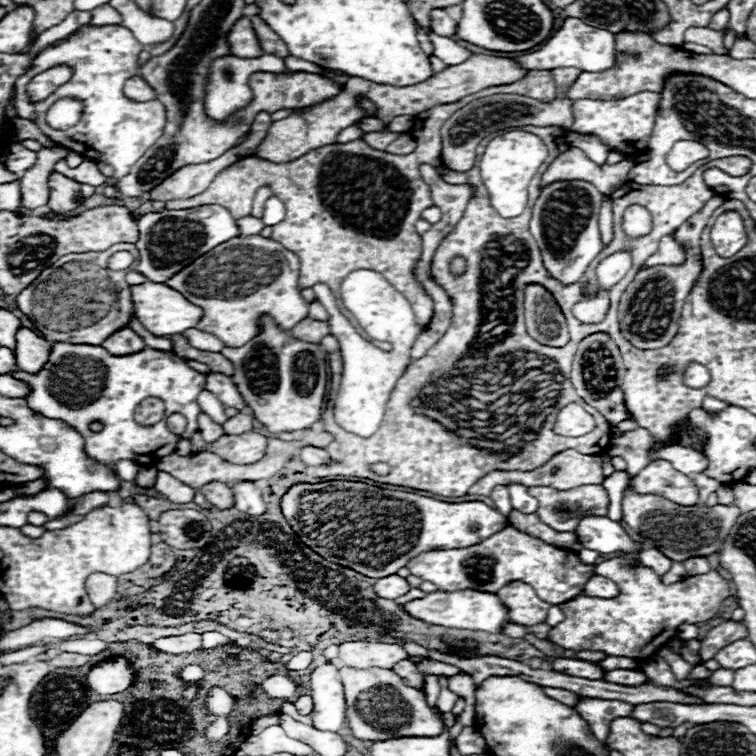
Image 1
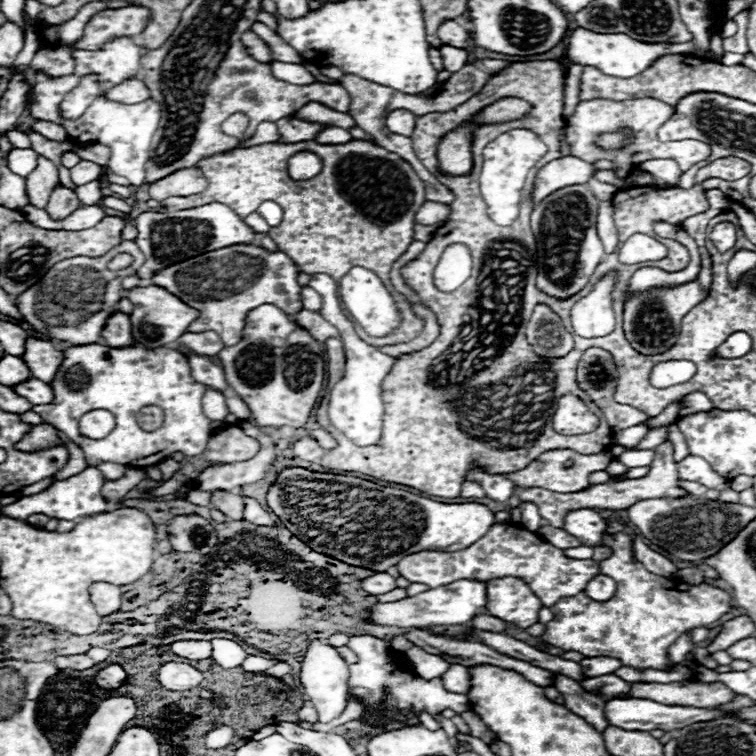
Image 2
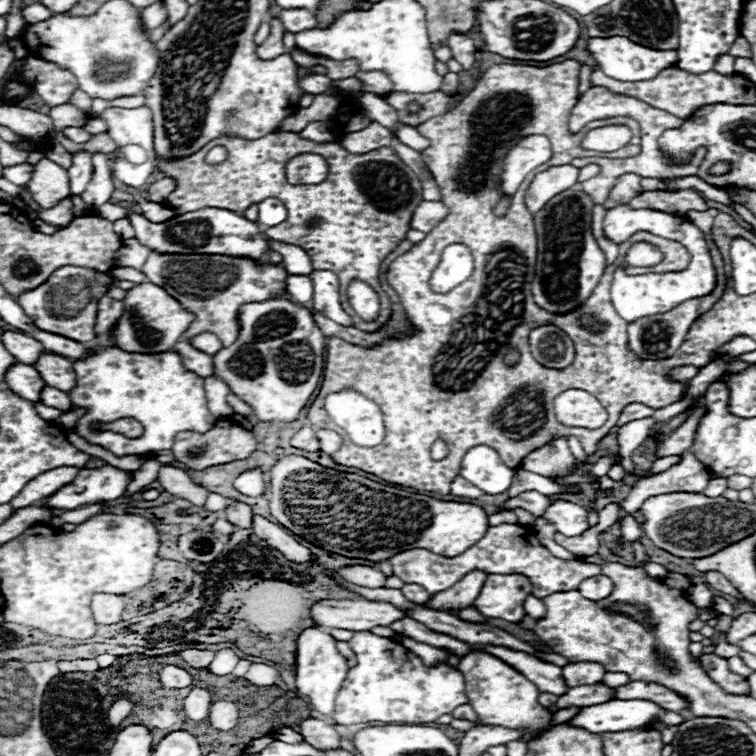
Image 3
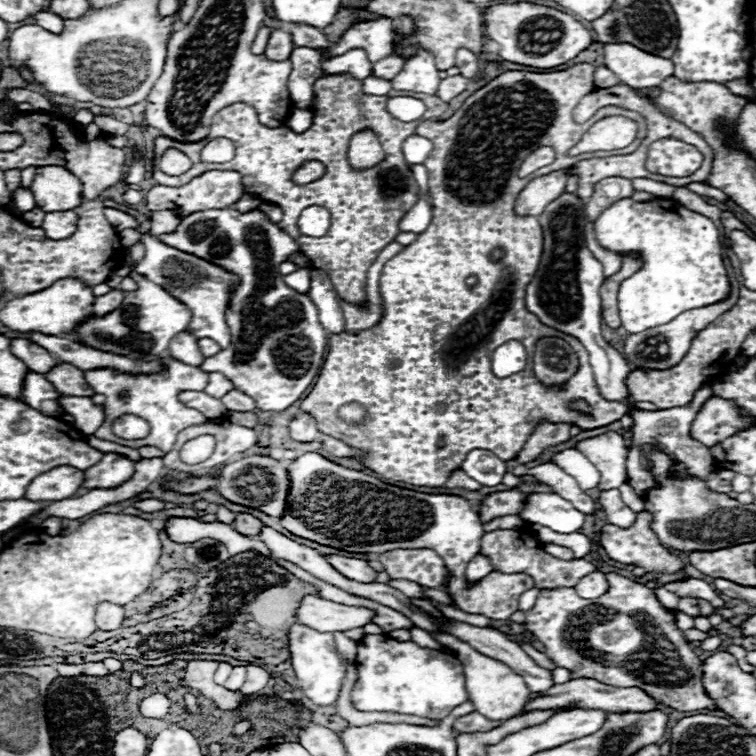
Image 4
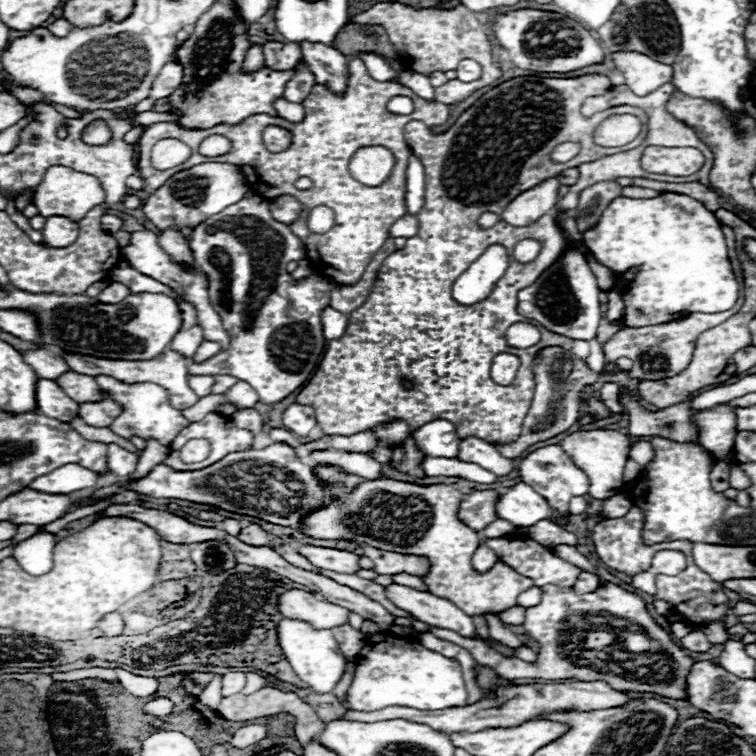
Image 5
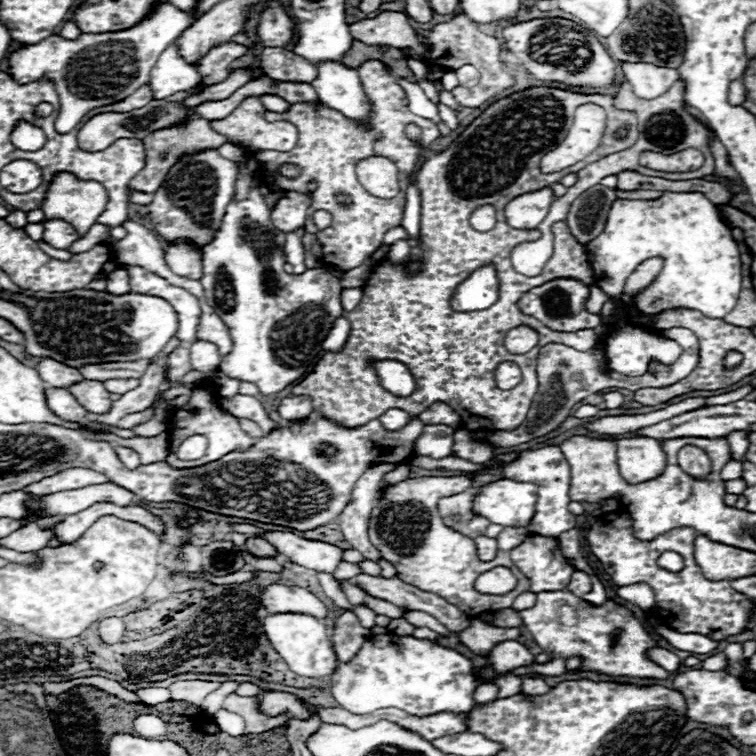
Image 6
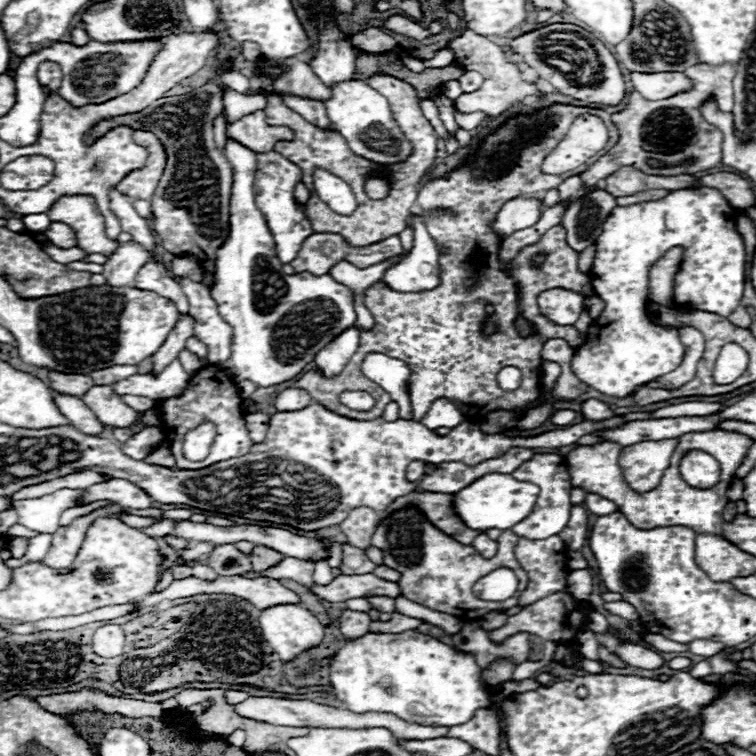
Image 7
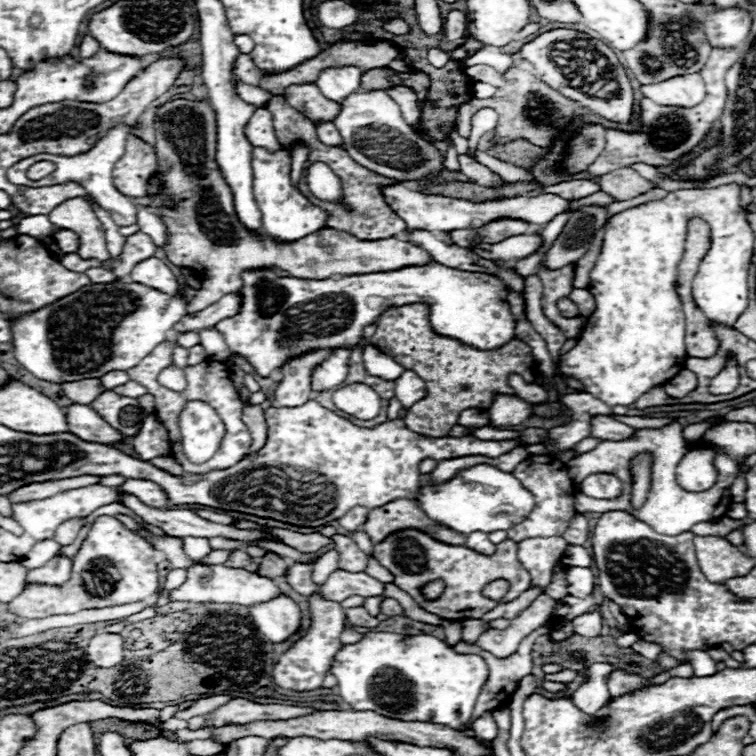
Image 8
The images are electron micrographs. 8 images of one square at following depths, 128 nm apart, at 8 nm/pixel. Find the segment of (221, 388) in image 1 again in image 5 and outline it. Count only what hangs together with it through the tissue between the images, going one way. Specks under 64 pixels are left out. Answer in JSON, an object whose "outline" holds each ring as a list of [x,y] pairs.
{"outline":[[[178,300],[178,304],[180,304],[180,310],[182,310],[182,328],[172,338],[170,348],[174,352],[180,352],[184,358],[192,360],[198,346],[202,344],[202,328],[196,324],[194,306],[190,302],[184,302],[184,300]]]}

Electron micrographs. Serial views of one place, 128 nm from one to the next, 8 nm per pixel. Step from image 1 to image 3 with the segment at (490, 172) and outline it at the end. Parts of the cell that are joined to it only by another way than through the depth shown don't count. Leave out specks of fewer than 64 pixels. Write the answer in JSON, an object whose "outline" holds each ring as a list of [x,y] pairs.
{"outline":[[[522,136],[514,146],[510,146],[500,174],[500,182],[506,198],[502,198],[496,204],[494,208],[496,216],[504,216],[508,212],[512,204],[512,196],[518,190],[520,182],[526,178],[526,174],[536,166],[548,162],[550,156],[552,156],[552,148],[548,138],[544,136]]]}

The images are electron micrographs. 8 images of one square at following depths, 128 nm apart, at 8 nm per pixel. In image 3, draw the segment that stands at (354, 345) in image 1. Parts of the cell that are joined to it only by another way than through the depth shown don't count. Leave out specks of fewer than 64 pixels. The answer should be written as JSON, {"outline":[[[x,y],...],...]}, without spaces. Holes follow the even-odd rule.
{"outline":[[[314,270],[310,274],[314,286],[312,306],[324,314],[326,318],[334,320],[340,326],[352,326],[352,318],[340,306],[340,292],[338,292],[338,278],[334,272],[328,270]],[[352,388],[326,396],[326,412],[358,446],[376,446],[384,440],[384,418],[380,408]]]}

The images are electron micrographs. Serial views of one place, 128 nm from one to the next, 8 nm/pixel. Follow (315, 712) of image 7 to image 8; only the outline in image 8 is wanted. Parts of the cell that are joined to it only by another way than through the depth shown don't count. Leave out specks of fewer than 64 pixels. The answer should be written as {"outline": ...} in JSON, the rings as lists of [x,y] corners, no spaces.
{"outline":[[[236,698],[230,704],[218,708],[212,714],[206,716],[196,716],[190,722],[188,728],[198,730],[202,726],[224,726],[224,722],[234,722],[234,724],[250,724],[250,722],[260,722],[260,720],[290,720],[290,718],[300,718],[316,712],[310,706],[286,706],[286,704],[258,704],[246,698]]]}

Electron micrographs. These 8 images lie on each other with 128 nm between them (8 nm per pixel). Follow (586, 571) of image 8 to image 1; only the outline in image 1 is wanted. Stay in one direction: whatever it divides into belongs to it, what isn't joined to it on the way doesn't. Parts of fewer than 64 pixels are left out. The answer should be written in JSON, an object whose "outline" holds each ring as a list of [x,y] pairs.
{"outline":[[[592,576],[592,580],[588,580],[588,584],[584,586],[584,594],[596,598],[614,598],[620,594],[620,588],[610,578]]]}

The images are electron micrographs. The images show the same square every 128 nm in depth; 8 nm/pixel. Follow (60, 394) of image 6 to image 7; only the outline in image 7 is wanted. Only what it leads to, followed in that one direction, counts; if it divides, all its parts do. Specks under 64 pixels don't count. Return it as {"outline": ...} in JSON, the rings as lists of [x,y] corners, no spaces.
{"outline":[[[54,394],[54,404],[70,420],[70,424],[76,430],[80,430],[84,434],[92,434],[92,436],[98,436],[102,432],[100,420],[90,412],[90,408],[78,396]]]}

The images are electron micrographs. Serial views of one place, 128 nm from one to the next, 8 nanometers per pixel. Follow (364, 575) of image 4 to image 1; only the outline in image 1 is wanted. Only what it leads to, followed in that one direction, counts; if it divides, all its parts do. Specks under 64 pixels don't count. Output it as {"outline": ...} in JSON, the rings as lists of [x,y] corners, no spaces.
{"outline":[[[392,574],[392,576],[386,576],[386,578],[380,578],[376,580],[374,584],[374,590],[380,598],[386,598],[386,600],[396,600],[398,596],[406,594],[410,590],[410,584],[406,578],[398,576],[398,574]]]}

